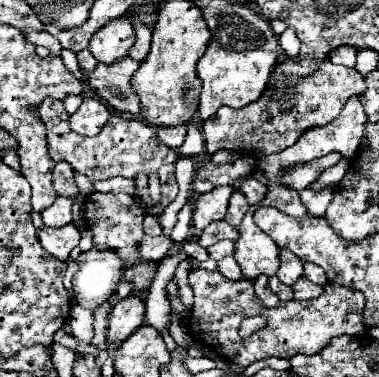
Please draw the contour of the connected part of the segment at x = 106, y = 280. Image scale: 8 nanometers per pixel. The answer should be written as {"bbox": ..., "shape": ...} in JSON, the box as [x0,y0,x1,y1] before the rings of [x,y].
{"bbox":[73,247,127,309],"shape":[[[91,247],[77,259],[79,271],[73,277],[73,291],[77,303],[85,309],[95,309],[109,299],[119,285],[127,263],[109,247]]]}

